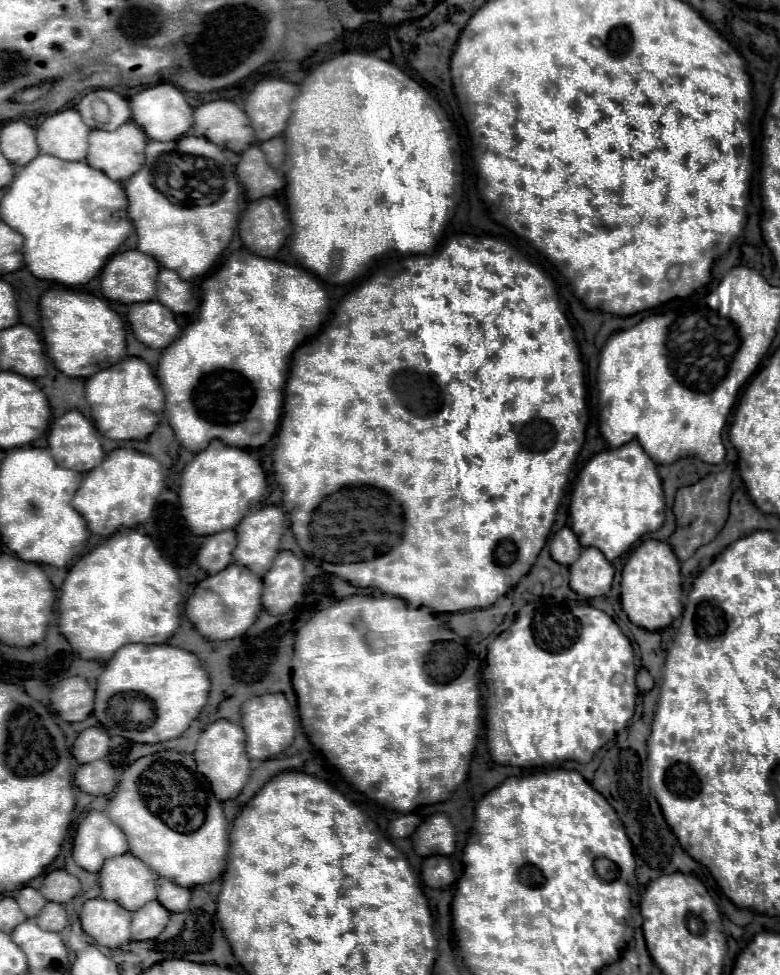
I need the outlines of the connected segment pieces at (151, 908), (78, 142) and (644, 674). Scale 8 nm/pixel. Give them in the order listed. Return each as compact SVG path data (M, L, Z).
M158 900L142 906L132 914L132 940L154 940L164 930L168 918L170 912L166 912Z
M74 108L56 112L48 116L38 132L36 140L42 154L50 154L62 160L84 160L88 148L88 134L86 122Z
M640 668L638 676L636 676L636 684L638 684L640 692L648 692L654 686L654 678L650 676L650 672L646 668Z

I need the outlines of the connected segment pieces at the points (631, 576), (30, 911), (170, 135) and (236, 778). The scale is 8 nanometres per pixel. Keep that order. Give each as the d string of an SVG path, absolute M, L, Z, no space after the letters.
M644 540L634 554L628 558L621 574L621 606L630 618L640 628L660 630L670 626L682 614L682 574L680 562L670 548L670 544L660 540Z
M24 886L24 888L18 892L16 900L18 900L18 906L22 908L22 912L24 912L28 918L38 916L38 912L40 912L40 910L44 908L44 904L46 904L46 898L44 898L36 888L30 888L30 886Z
M162 82L140 90L136 96L132 96L130 106L132 120L146 132L150 140L178 140L192 128L192 108L184 100L182 90L170 82Z
M230 720L212 722L198 738L196 752L194 752L198 772L202 772L210 780L212 792L214 792L214 796L218 796L218 800L236 798L248 780L250 758L246 756L244 740L246 740L246 734L242 732L242 726L236 722L230 722Z

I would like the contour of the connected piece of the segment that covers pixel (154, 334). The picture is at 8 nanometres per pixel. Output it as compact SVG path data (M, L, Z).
M158 300L130 304L128 322L136 338L150 348L166 348L180 334L174 314Z

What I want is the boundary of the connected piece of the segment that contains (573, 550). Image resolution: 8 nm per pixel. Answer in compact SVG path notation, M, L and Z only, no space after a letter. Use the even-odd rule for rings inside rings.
M564 526L562 530L558 530L554 536L552 536L552 542L550 542L550 556L564 564L564 566L570 566L574 560L578 560L580 556L580 550L582 546L578 544L578 538L574 536L574 532Z

